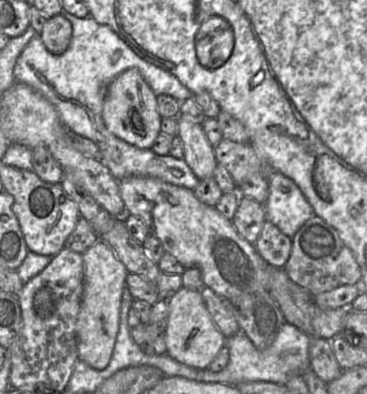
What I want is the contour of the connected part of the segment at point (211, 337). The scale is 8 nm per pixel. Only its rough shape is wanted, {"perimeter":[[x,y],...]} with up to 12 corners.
{"perimeter":[[201,292],[168,299],[167,354],[208,369],[225,346]]}

